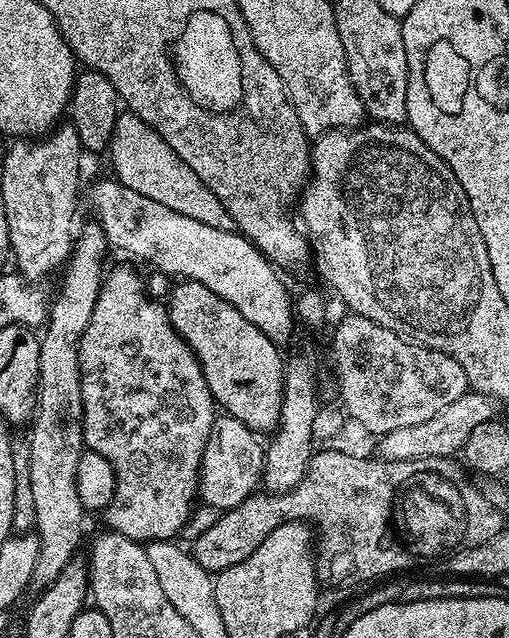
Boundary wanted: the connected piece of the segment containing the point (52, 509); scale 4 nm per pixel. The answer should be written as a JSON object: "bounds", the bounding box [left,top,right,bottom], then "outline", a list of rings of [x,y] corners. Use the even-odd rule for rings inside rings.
{"bounds":[25,221,109,589],"outline":[[[88,221],[80,231],[78,228],[77,234],[73,239],[71,254],[61,271],[61,273],[63,273],[63,284],[59,287],[59,296],[57,296],[56,299],[54,296],[53,302],[50,304],[47,321],[42,328],[41,338],[39,340],[39,376],[37,377],[37,393],[35,394],[35,414],[29,424],[31,436],[26,436],[25,439],[27,448],[29,449],[29,481],[33,481],[33,509],[35,510],[35,526],[33,531],[34,534],[39,537],[39,552],[37,553],[37,563],[33,565],[31,582],[39,589],[48,587],[51,582],[59,576],[61,569],[65,569],[65,565],[71,562],[73,556],[76,554],[75,549],[78,547],[79,541],[83,537],[83,515],[85,516],[85,509],[81,505],[81,497],[77,493],[77,485],[75,484],[75,478],[77,477],[77,461],[85,449],[85,444],[83,442],[83,402],[81,401],[81,379],[79,377],[79,342],[85,333],[85,329],[89,325],[89,317],[93,317],[93,305],[97,305],[99,284],[105,273],[103,258],[106,257],[107,251],[109,252],[109,244],[99,223]]]}

